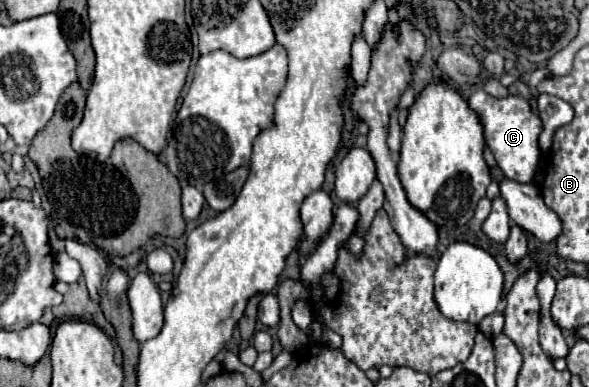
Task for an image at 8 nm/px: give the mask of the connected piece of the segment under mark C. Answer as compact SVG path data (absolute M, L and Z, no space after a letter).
M476 89L468 97L468 107L478 113L482 129L484 129L484 141L492 149L494 159L502 173L508 179L516 179L520 183L530 183L534 179L538 161L540 161L540 145L538 145L538 135L542 133L542 121L532 113L532 107L526 99L522 97L506 97L506 99L496 99L482 89Z

